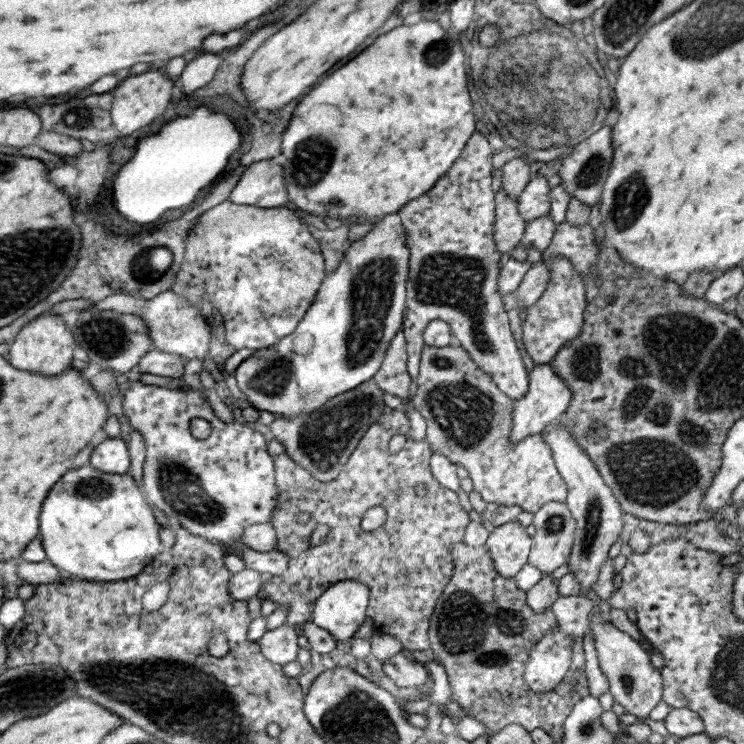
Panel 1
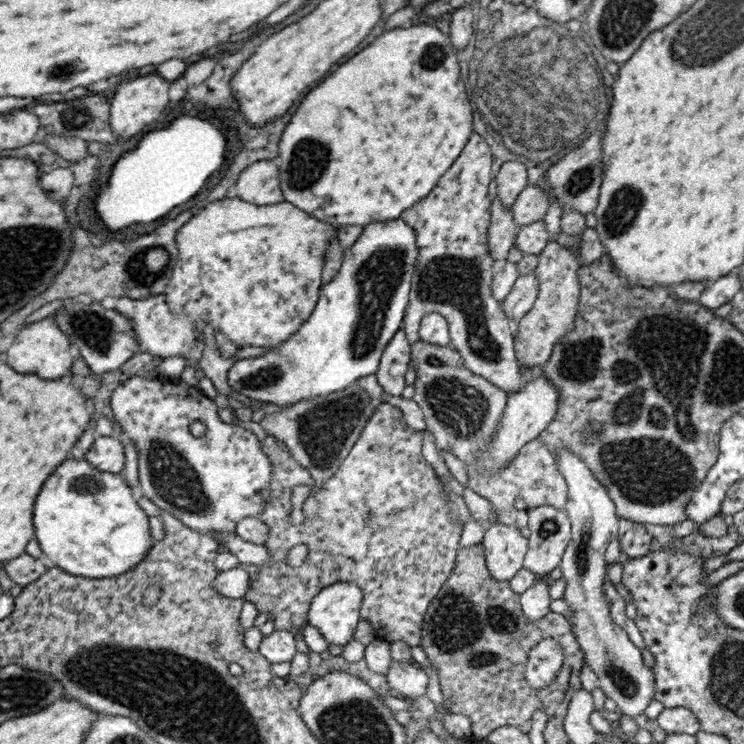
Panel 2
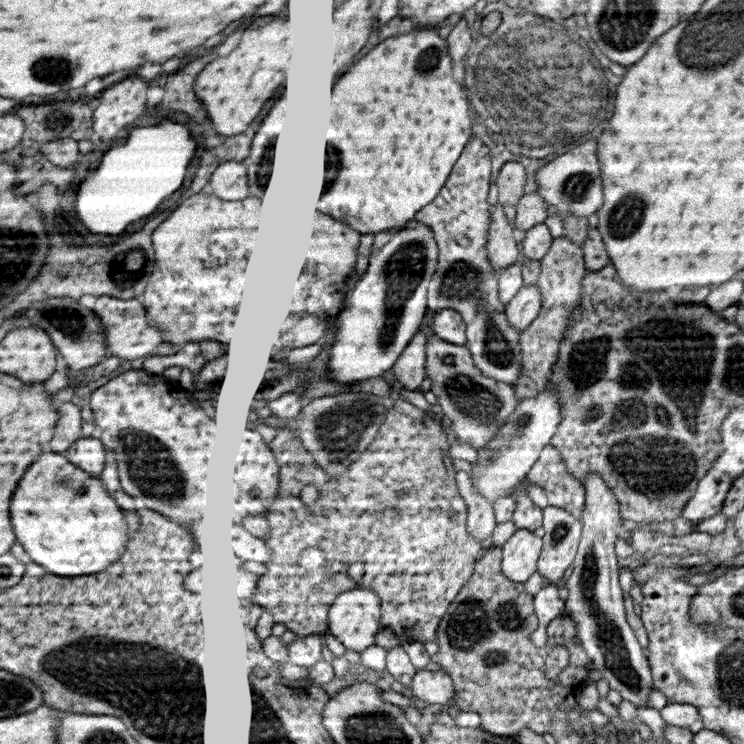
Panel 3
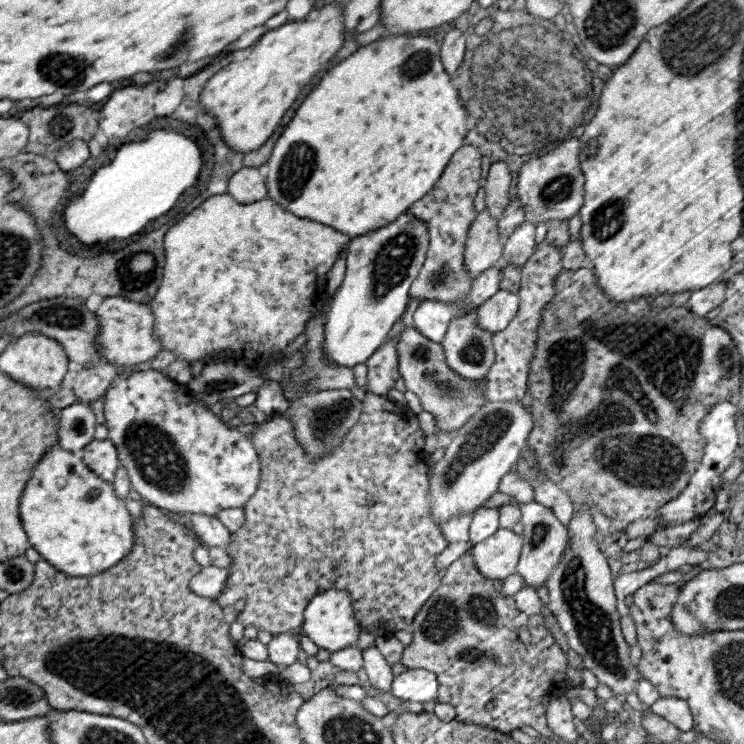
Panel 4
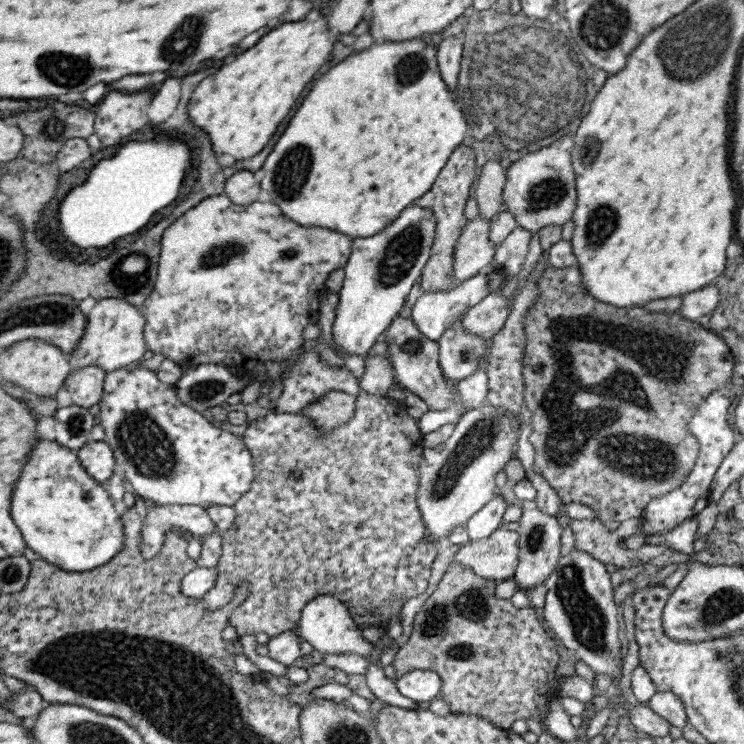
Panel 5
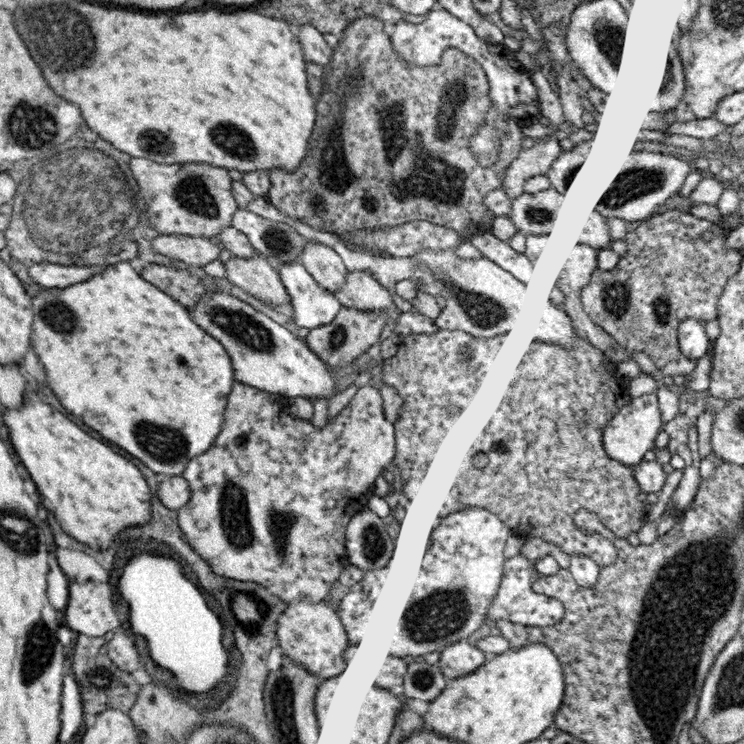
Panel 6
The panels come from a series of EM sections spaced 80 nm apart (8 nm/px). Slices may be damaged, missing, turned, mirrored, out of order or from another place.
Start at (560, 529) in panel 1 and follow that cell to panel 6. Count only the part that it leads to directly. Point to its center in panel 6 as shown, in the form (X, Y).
(549, 213)

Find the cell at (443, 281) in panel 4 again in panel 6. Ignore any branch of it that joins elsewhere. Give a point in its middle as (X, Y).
(186, 289)

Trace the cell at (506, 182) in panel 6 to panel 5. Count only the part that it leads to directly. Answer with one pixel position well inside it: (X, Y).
(590, 536)

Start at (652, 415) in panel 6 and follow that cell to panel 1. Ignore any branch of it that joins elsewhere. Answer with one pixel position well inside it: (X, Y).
(341, 608)

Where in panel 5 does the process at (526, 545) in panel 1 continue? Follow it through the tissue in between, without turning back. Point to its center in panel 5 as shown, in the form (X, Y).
(495, 558)

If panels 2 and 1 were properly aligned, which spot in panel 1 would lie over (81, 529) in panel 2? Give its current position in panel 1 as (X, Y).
(82, 531)

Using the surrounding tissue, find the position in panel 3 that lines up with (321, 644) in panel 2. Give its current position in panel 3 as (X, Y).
(346, 647)

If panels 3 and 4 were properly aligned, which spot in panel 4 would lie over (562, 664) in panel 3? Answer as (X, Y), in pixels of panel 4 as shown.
(551, 663)

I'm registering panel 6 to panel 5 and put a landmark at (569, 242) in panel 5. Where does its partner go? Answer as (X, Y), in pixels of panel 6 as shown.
(245, 166)

